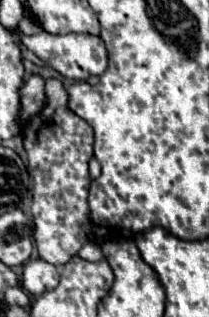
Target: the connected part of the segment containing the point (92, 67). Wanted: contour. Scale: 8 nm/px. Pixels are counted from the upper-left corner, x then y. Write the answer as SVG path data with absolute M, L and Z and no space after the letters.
M40 33L34 37L20 37L22 43L42 61L46 61L52 69L56 69L60 75L68 77L68 79L76 79L76 81L86 81L90 75L102 75L106 71L108 65L108 51L102 43L100 37L94 35L76 35L76 33L68 33L68 35L50 35L50 33Z

